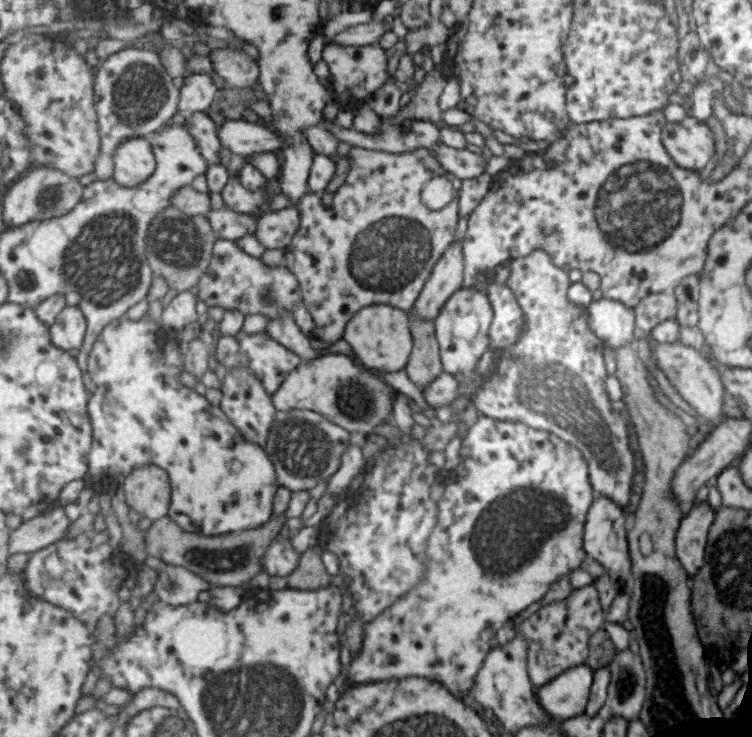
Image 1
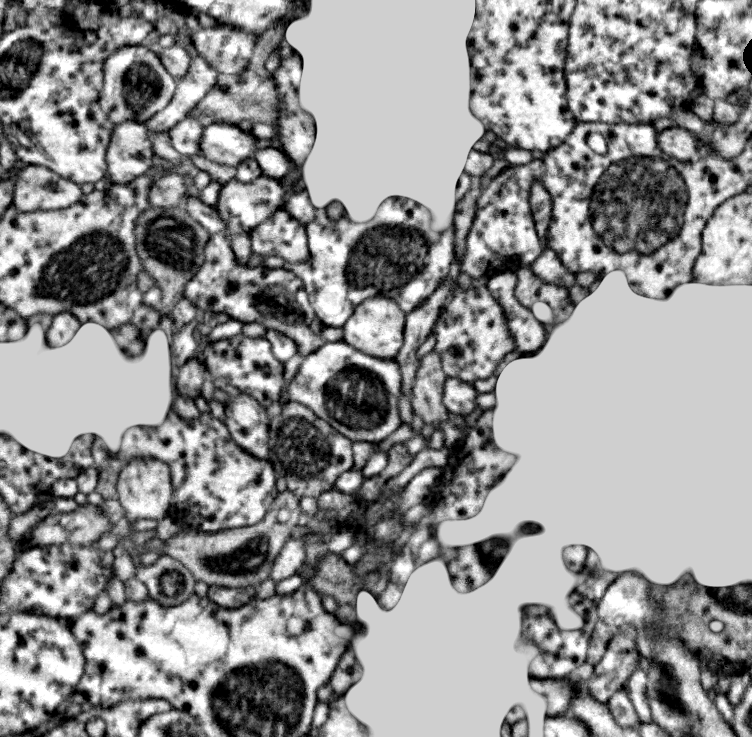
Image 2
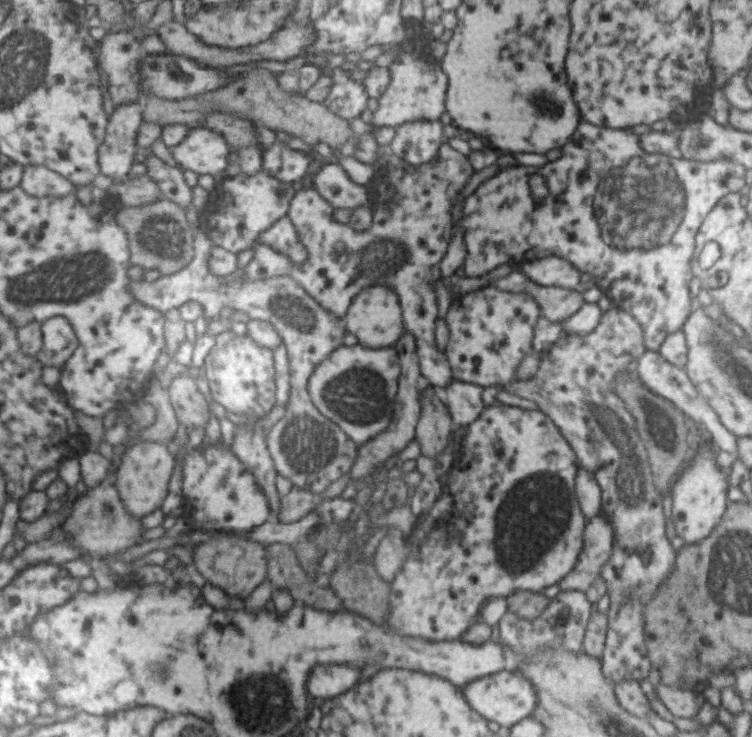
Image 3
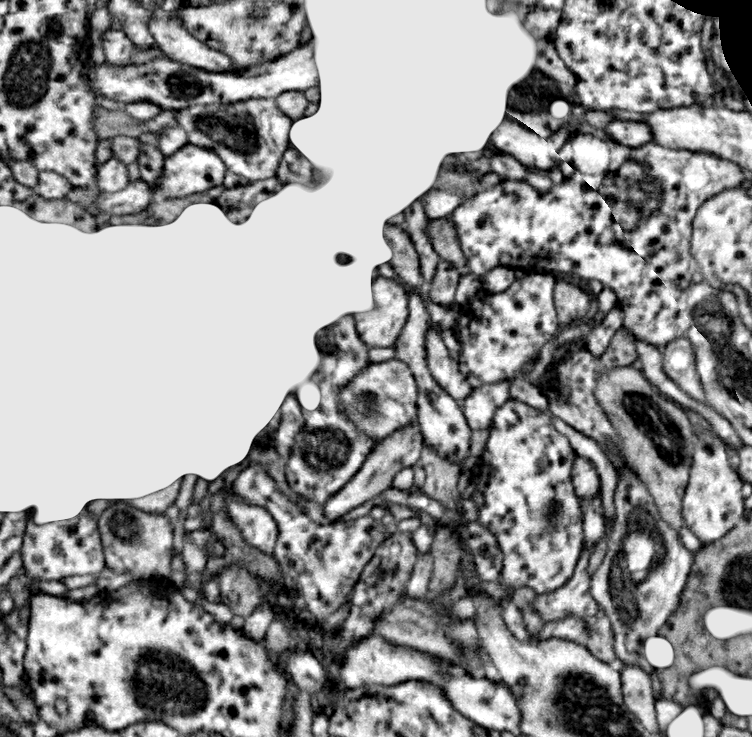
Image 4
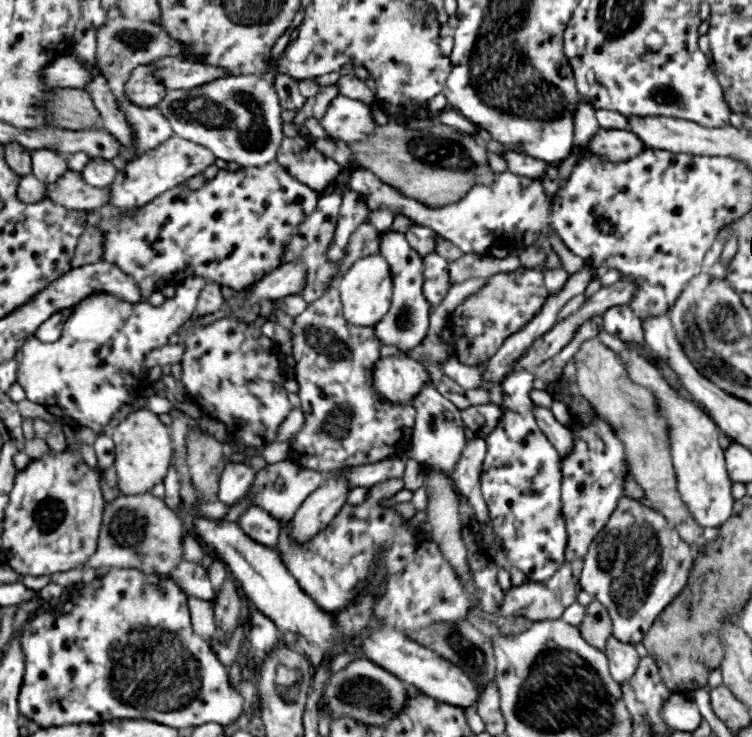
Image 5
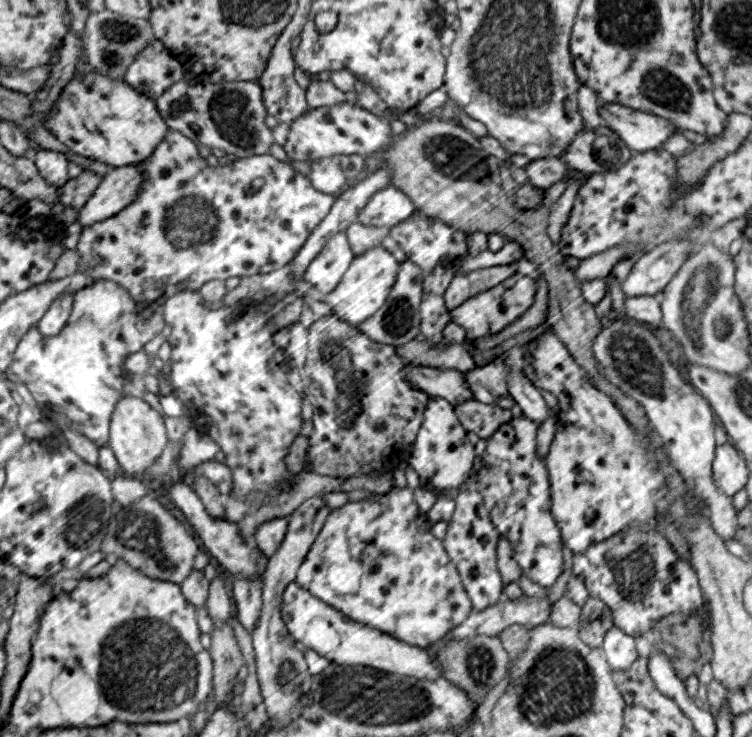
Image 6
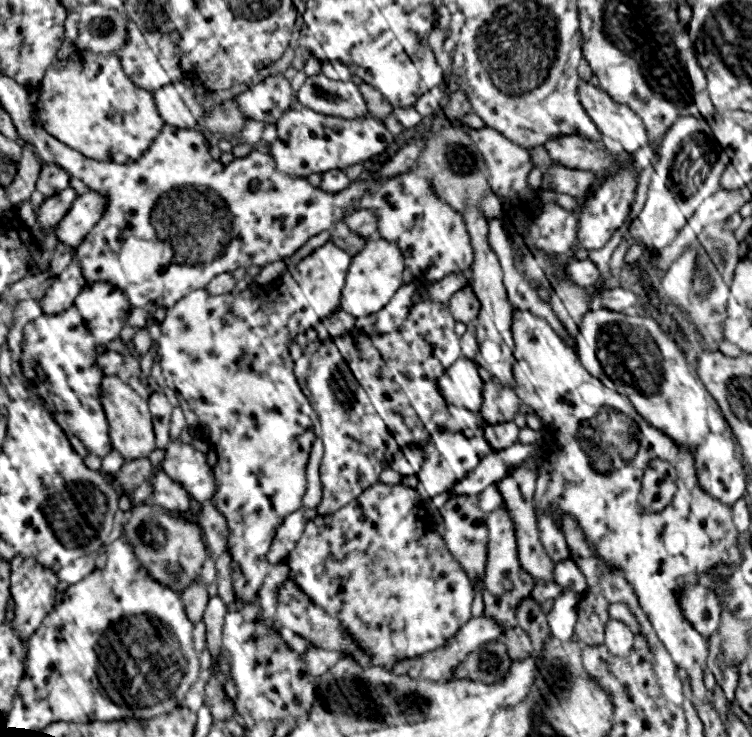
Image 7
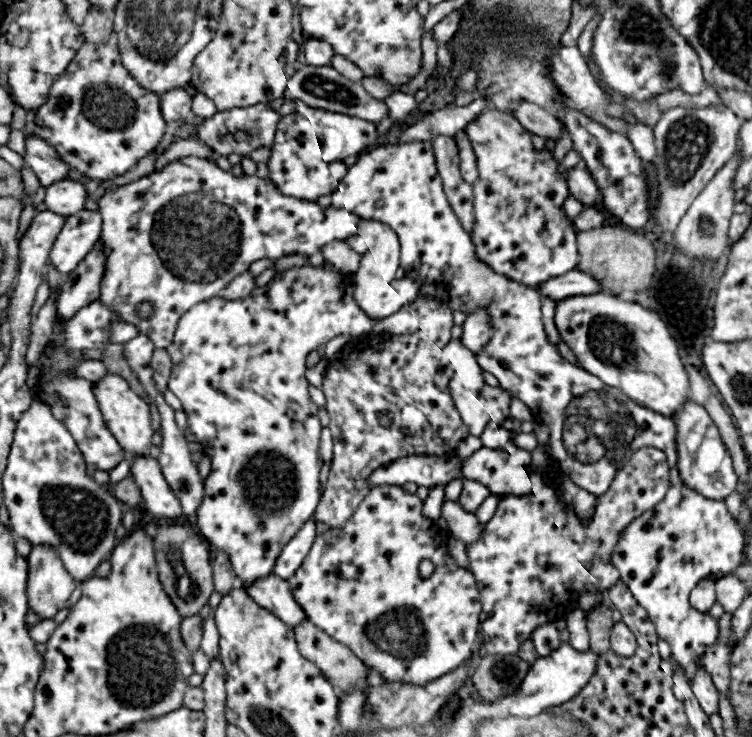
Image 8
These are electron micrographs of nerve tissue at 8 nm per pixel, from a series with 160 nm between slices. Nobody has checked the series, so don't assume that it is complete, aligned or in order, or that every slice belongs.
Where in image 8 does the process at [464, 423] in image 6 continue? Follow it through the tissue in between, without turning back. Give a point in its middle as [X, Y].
[375, 381]

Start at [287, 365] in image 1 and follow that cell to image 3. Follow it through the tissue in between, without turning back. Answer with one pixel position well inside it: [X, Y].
[241, 376]

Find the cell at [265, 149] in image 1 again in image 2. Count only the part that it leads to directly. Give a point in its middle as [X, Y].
[223, 144]

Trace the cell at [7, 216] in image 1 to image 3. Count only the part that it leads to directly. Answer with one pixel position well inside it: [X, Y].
[40, 182]

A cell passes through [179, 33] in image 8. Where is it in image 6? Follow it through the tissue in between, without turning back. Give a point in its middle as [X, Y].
[154, 69]

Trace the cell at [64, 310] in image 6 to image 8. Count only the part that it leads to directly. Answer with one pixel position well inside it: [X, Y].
[82, 287]

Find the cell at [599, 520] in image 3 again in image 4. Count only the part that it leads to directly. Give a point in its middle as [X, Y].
[572, 599]

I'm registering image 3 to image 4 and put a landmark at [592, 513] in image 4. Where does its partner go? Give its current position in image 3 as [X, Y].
[584, 503]

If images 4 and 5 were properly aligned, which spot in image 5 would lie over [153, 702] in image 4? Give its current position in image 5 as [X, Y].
[145, 692]

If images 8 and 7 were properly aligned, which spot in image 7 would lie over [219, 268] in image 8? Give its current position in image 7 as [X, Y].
[212, 257]

